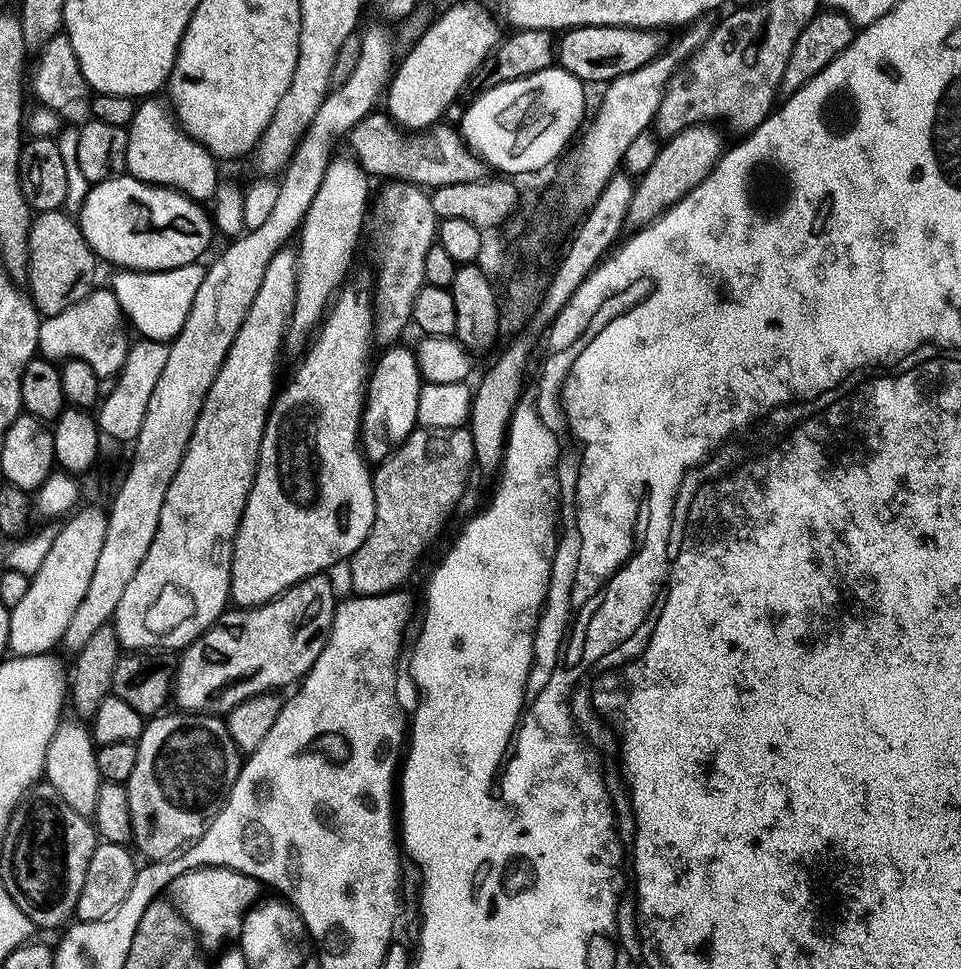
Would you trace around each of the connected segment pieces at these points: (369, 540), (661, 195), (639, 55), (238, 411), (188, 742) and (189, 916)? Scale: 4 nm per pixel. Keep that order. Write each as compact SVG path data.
M467 427L437 434L432 430L413 430L387 458L379 461L372 472L374 489L374 520L370 534L358 546L358 550L347 561L348 576L352 579L351 591L358 596L380 596L383 592L397 591L408 580L408 575L416 568L420 555L428 548L428 543L440 532L444 519L456 508L456 503L464 496L464 483L468 471L473 471L472 433Z
M711 123L695 124L676 136L667 137L661 143L660 153L654 158L650 170L646 170L646 174L635 181L626 219L629 225L643 226L655 221L661 212L671 204L676 204L698 181L705 180L711 174L712 167L726 148L726 143L716 128L719 127Z
M590 26L561 31L554 48L554 60L559 67L589 85L609 82L620 75L638 70L650 63L666 48L665 33L651 28L619 28L618 26Z
M281 250L274 254L269 265L266 266L265 277L262 278L262 284L258 288L253 304L249 308L249 312L245 316L245 320L241 324L241 329L238 330L237 336L234 338L233 344L226 354L225 361L222 362L221 369L218 370L217 377L214 378L213 385L209 388L209 393L205 396L204 405L201 408L201 413L198 414L197 424L194 426L193 436L189 440L188 448L185 450L185 456L182 458L181 465L178 466L178 472L174 474L173 481L170 482L169 489L166 490L165 501L162 504L161 517L158 521L157 533L154 534L154 540L150 543L150 548L146 552L137 573L134 578L127 583L125 590L122 593L122 598L118 601L116 612L113 613L110 619L110 624L116 631L116 638L119 647L132 652L143 652L145 650L183 650L189 644L199 638L212 627L230 604L230 570L232 569L232 547L236 541L236 531L240 525L240 519L244 513L246 506L246 498L250 494L250 486L256 477L256 463L258 462L258 454L260 453L260 443L262 442L262 434L264 433L264 424L268 420L268 410L272 406L274 393L277 391L278 383L276 384L276 359L280 356L280 344L282 348L283 340L286 336L288 319L292 317L292 303L294 302L294 294L296 293L296 254L292 250Z
M172 710L167 714L157 714L144 725L144 735L136 744L138 750L138 762L134 762L134 774L130 774L127 782L128 801L130 802L130 818L133 829L140 830L144 827L144 852L149 861L169 859L177 850L183 849L185 845L204 833L208 823L212 821L216 813L224 807L224 801L228 799L228 792L234 786L234 782L240 773L242 753L237 748L234 738L230 738L230 730L227 723L216 714L185 714L179 710Z
M202 866L186 870L172 883L170 900L192 927L201 949L220 950L225 947L224 939L237 931L245 913L257 903L259 890L262 890L260 881L238 870L226 866Z

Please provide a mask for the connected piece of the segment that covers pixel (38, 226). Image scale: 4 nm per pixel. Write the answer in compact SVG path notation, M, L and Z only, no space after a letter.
M63 209L37 213L28 239L27 285L32 303L44 312L59 311L90 293L96 274L97 257L84 240L79 223Z

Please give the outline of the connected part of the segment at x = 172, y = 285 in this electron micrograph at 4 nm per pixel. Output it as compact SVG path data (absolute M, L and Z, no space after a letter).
M191 267L173 268L163 272L133 272L131 270L120 270L115 274L110 289L120 303L123 315L127 323L136 327L140 334L146 334L147 339L168 342L173 339L177 332L183 328L187 315L190 314L191 303L194 302L197 281L193 278Z

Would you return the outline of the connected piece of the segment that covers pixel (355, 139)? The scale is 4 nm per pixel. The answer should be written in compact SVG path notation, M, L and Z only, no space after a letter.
M373 111L357 122L348 133L353 152L351 155L371 177L390 176L388 178L397 178L428 190L441 190L446 185L460 185L483 179L482 160L473 154L455 127L450 128L444 123L437 122L415 136L407 136L394 125L385 111Z

